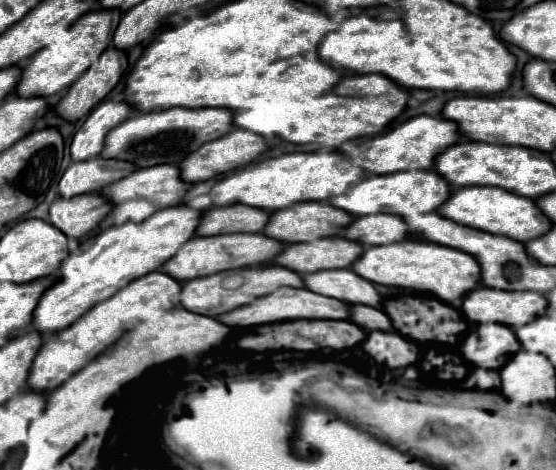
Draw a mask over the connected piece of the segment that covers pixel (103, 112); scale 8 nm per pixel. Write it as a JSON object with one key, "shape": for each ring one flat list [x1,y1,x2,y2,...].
{"shape":[[102,101,98,103,84,125,74,133,72,145,70,145,70,157,72,161,86,161,90,157,96,157,102,151,102,141,114,125,120,125,130,117,132,109,124,101]]}

